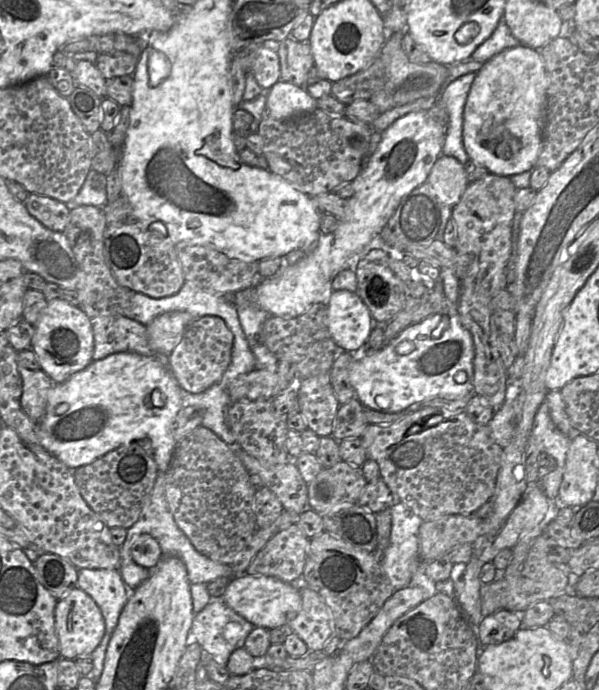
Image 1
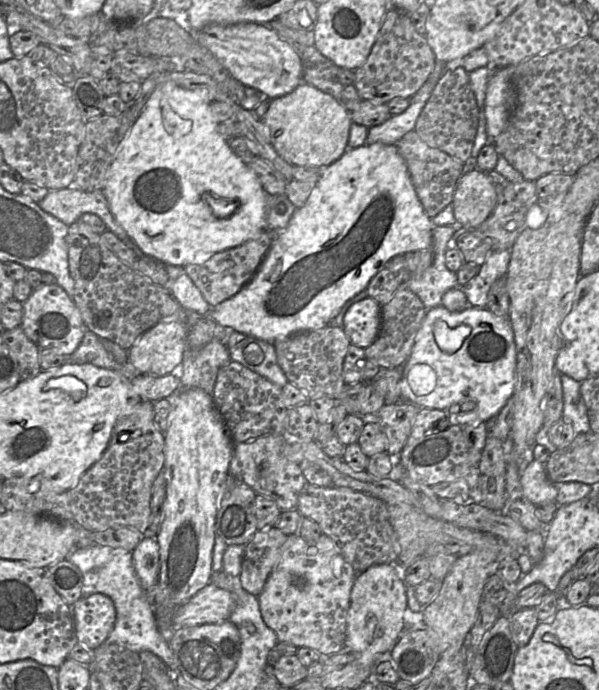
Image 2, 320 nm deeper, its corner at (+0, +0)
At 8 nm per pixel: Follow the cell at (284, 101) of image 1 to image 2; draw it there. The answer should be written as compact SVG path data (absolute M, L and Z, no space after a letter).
M305 82L300 83L292 92L272 99L263 122L268 129L274 148L291 165L327 167L348 149L348 137L352 123L350 113L333 96Z

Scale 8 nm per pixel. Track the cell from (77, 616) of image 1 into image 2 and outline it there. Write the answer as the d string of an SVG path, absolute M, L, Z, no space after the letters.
M94 593L81 597L72 606L75 642L93 651L113 630L116 610L111 598Z

